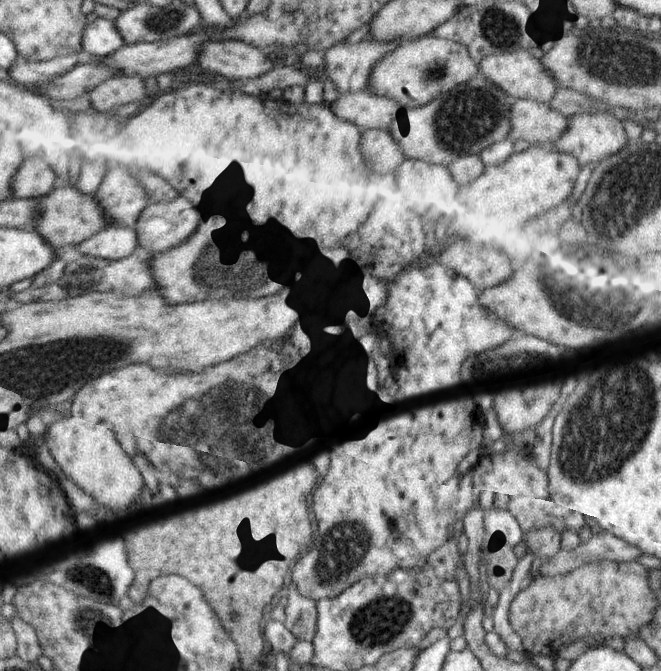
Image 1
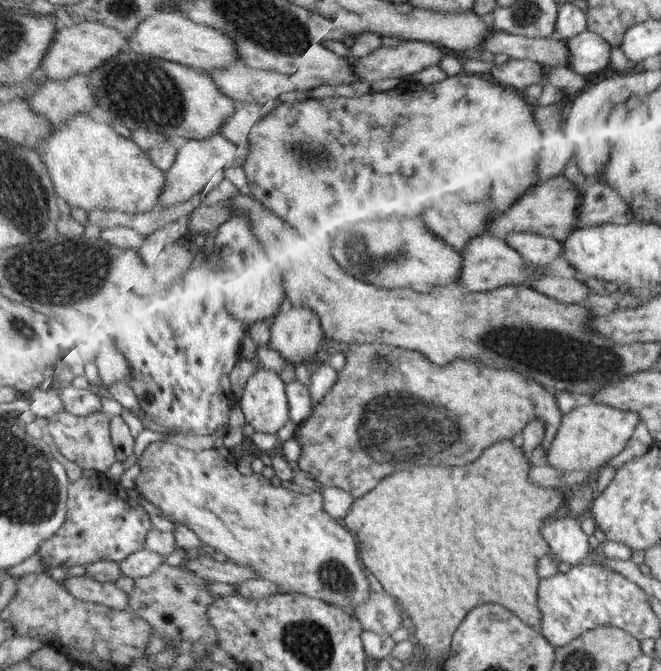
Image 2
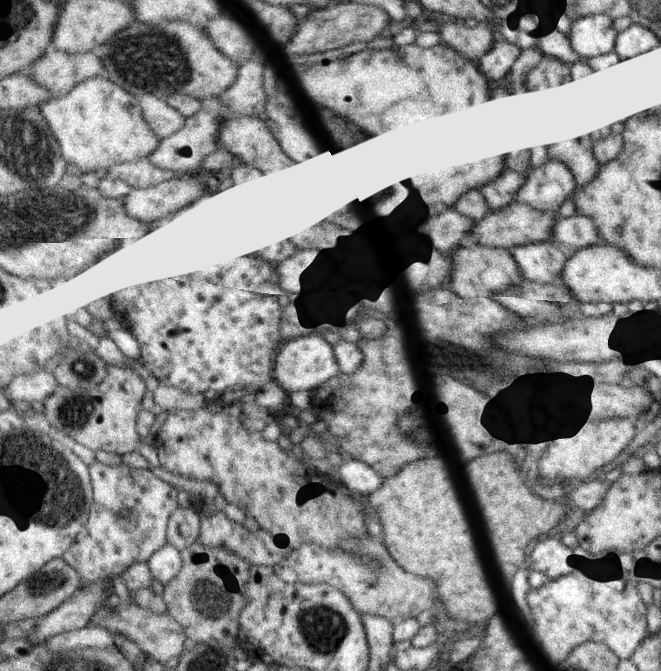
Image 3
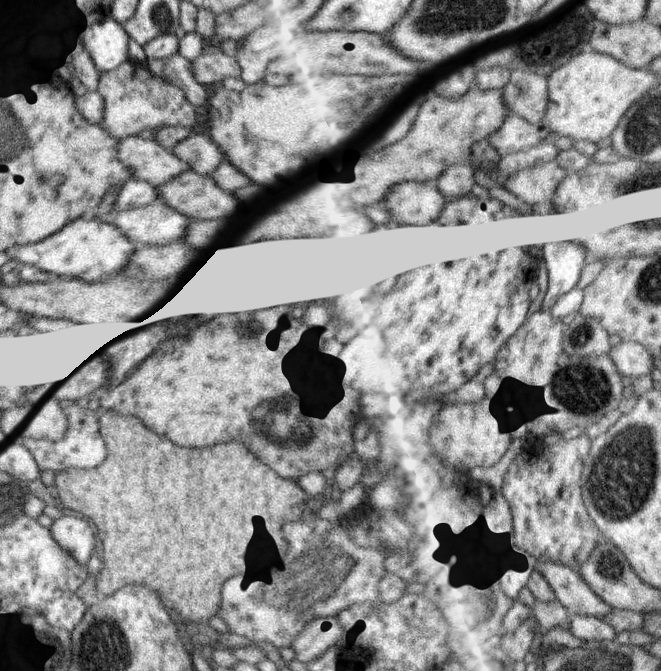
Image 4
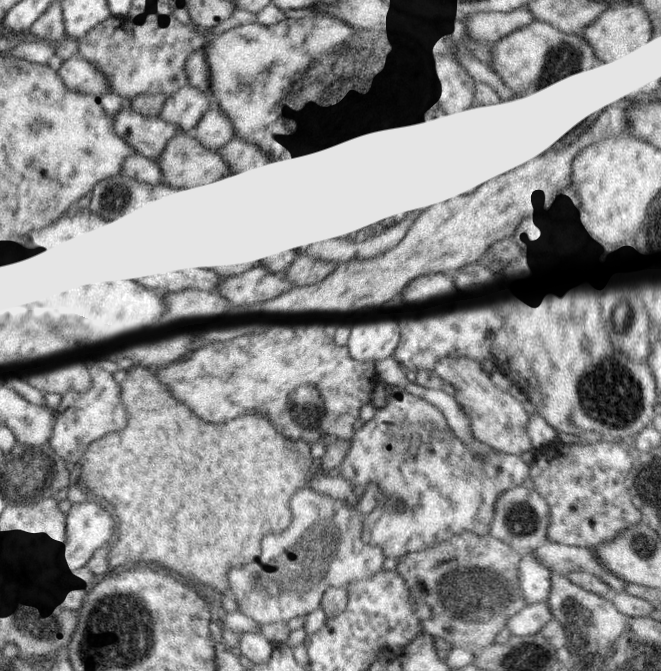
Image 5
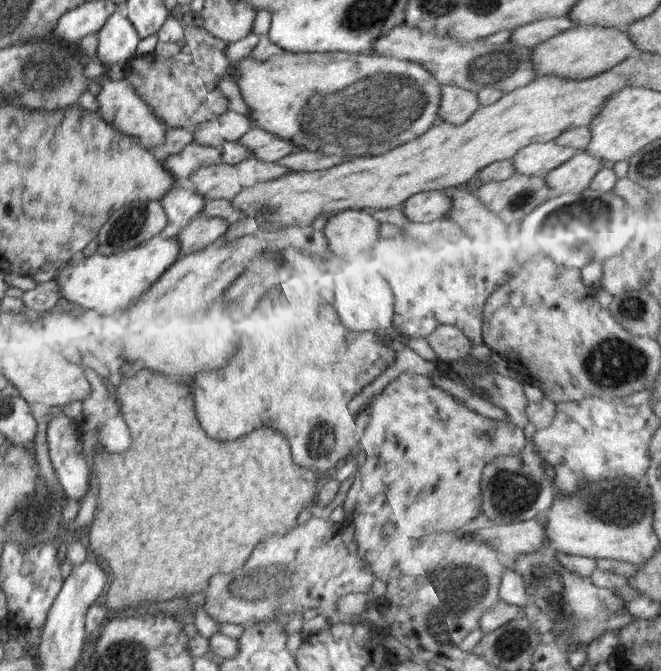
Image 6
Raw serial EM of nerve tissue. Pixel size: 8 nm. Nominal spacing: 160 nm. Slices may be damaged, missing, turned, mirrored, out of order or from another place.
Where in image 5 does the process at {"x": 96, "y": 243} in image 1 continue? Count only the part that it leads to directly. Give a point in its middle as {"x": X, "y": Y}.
{"x": 120, "y": 199}

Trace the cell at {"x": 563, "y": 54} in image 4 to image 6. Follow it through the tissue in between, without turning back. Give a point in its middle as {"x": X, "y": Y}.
{"x": 587, "y": 52}

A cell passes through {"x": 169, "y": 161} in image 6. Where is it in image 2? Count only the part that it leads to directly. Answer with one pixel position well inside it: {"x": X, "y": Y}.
{"x": 586, "y": 120}

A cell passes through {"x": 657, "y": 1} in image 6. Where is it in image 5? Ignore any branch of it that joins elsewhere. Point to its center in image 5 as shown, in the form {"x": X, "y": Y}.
{"x": 565, "y": 10}

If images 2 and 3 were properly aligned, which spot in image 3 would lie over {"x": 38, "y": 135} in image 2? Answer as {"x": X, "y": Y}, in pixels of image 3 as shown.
{"x": 65, "y": 106}

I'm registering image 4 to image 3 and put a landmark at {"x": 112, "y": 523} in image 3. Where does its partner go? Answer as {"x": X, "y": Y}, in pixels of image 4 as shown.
{"x": 553, "y": 521}

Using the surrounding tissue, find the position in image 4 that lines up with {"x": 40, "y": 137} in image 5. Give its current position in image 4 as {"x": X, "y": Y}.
{"x": 70, "y": 156}

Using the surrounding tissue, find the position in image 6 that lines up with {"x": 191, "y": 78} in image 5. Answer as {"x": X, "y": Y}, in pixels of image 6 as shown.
{"x": 202, "y": 119}

